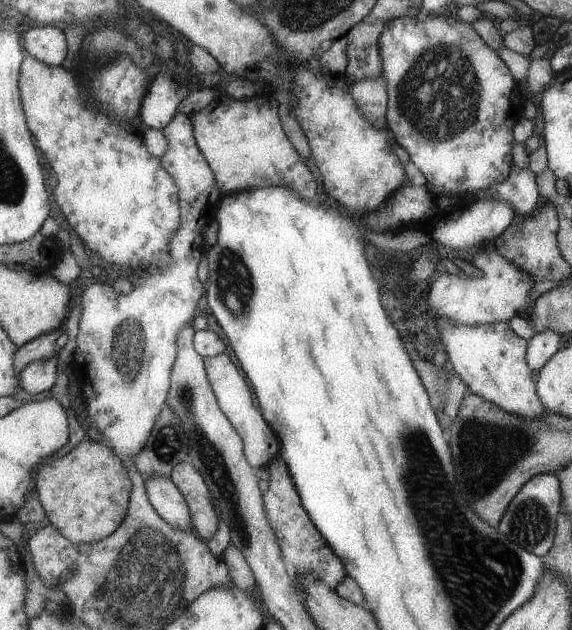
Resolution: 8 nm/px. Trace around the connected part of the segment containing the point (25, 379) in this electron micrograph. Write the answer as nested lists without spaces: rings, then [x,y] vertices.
[[[58,355],[52,359],[38,359],[26,365],[21,373],[21,385],[28,395],[42,395],[54,387],[58,379]]]

